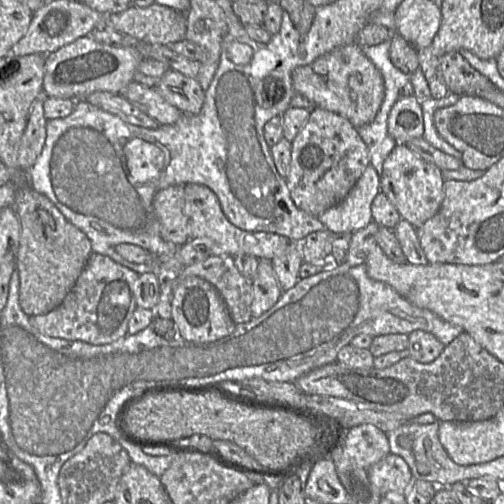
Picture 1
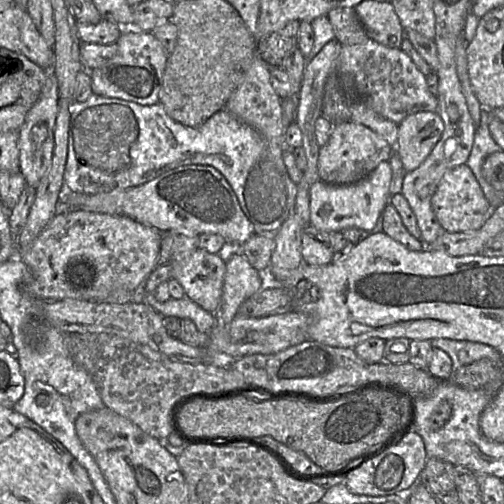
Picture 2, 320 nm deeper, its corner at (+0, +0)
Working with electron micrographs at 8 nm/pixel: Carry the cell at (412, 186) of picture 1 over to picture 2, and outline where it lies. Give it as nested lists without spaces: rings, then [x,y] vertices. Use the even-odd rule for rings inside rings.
[[[466,164],[450,169],[443,175],[431,199],[431,206],[439,224],[450,233],[478,230],[494,210]]]

